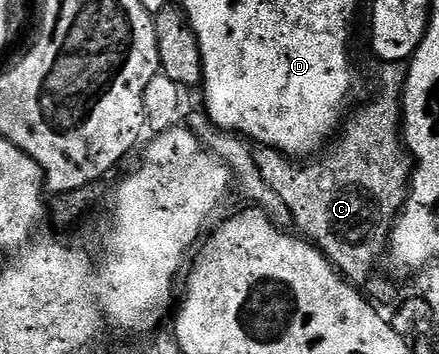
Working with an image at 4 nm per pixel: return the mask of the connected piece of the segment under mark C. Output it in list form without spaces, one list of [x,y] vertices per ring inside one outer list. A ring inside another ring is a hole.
[[[392,60],[377,62],[376,81],[378,89],[376,95],[366,102],[351,118],[345,120],[342,127],[344,139],[337,147],[330,159],[318,165],[294,162],[278,149],[257,144],[252,155],[262,178],[290,208],[296,229],[311,244],[316,244],[342,275],[351,282],[362,283],[370,277],[372,268],[383,257],[389,246],[389,234],[393,222],[409,197],[409,190],[413,176],[413,158],[410,156],[402,129],[402,99],[406,89],[407,75],[410,73],[409,62]]]

